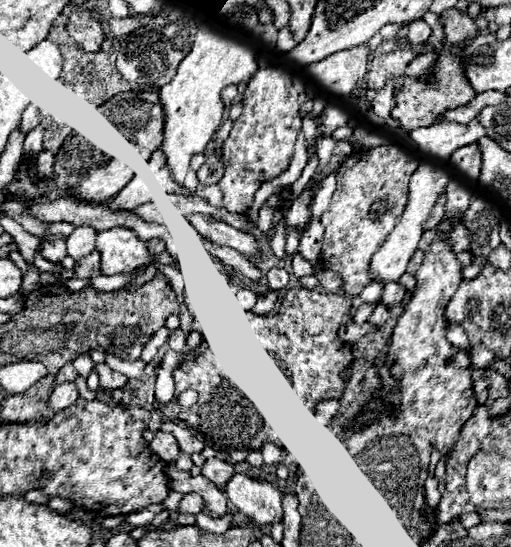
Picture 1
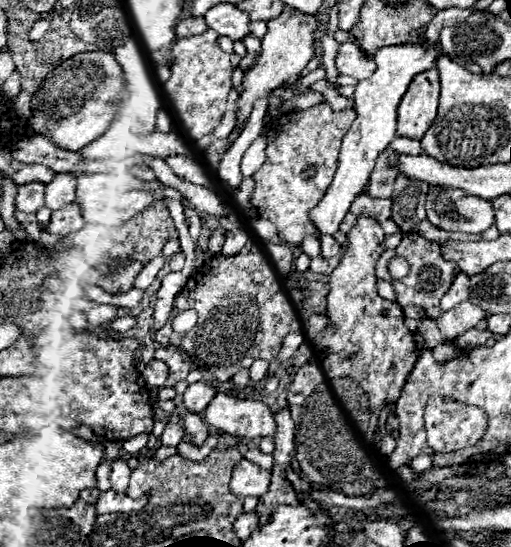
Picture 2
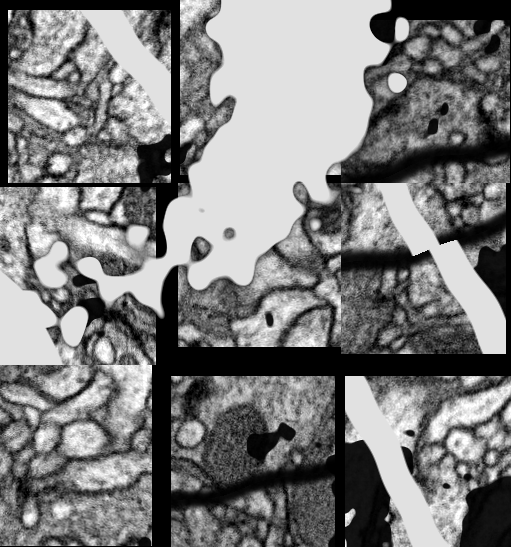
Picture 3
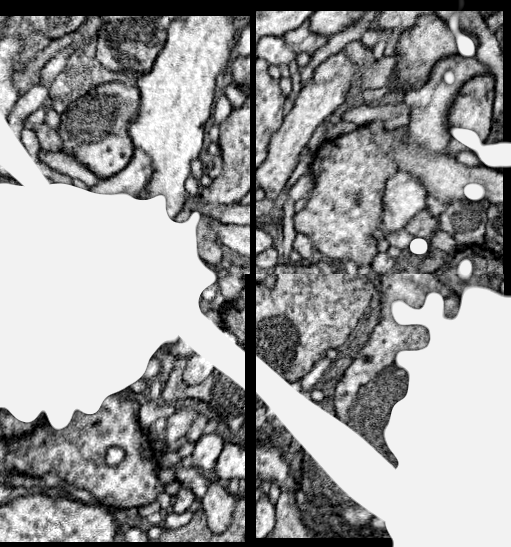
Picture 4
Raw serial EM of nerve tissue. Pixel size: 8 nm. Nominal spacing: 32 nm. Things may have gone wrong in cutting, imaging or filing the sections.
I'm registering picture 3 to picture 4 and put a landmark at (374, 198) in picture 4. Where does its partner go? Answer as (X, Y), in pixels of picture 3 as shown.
(20, 246)

